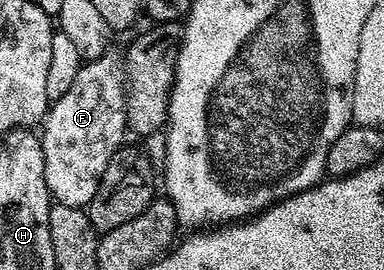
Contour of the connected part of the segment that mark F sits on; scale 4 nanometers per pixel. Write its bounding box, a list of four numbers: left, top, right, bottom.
[40,51,127,208]

